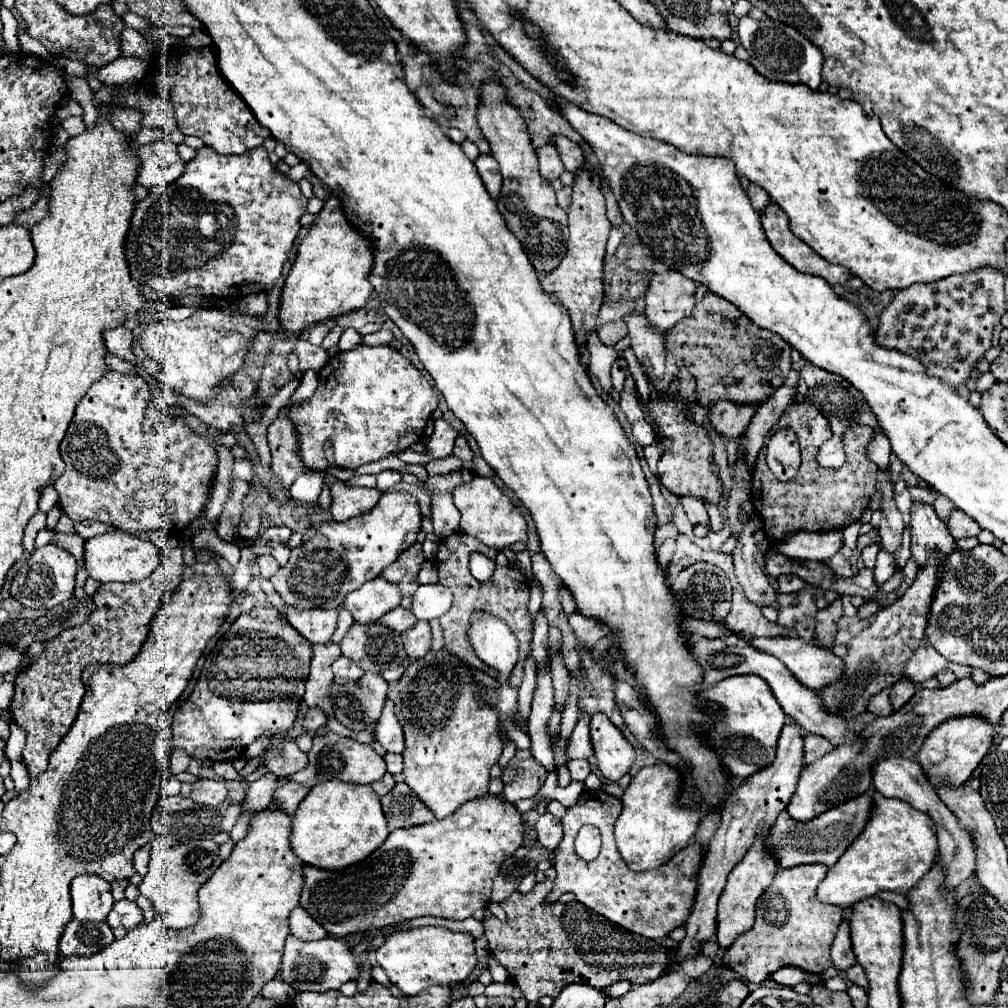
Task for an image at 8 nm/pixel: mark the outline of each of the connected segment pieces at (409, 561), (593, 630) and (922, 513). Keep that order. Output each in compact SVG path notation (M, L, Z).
M416 542L408 550L404 550L394 564L382 570L382 578L388 580L390 584L396 584L402 592L402 596L414 596L418 588L418 572L422 568L424 556L422 556L422 546Z
M572 612L572 614L568 614L566 618L568 618L570 628L574 630L574 636L578 638L578 642L580 642L586 650L590 650L602 636L608 634L608 628L606 628L606 626L602 626L602 624L590 620L590 618L584 618L584 616L578 614L578 612Z
M914 502L910 512L912 528L912 556L918 566L924 566L932 550L940 550L944 556L954 550L954 538L948 536L944 522L938 518L930 504Z

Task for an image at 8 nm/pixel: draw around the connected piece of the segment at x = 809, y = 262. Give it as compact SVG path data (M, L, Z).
M770 204L760 216L762 216L762 228L764 228L766 238L770 240L772 248L786 262L794 264L794 268L798 268L800 272L820 276L830 286L844 286L852 278L852 272L848 268L826 262L806 242L802 242L798 236L794 236L782 208L778 208L776 204Z

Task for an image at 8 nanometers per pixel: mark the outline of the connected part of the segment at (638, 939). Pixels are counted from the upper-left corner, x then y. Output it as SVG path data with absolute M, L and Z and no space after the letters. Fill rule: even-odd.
M544 880L528 894L514 892L500 902L508 920L498 920L496 916L482 920L490 954L508 970L510 978L528 1002L536 1002L542 996L554 998L566 984L572 982L588 984L598 990L618 980L646 984L656 980L666 968L666 948L660 942L626 932L576 900L558 900L548 904L548 894L550 880ZM518 924L524 924L524 928L518 928Z

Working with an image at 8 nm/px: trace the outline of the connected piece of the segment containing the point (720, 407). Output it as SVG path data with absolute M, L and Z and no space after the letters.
M718 400L710 408L710 424L724 440L738 440L750 424L756 408L744 408L730 400Z

